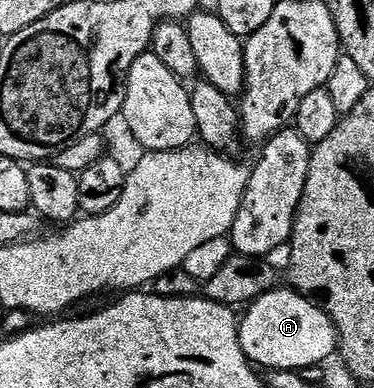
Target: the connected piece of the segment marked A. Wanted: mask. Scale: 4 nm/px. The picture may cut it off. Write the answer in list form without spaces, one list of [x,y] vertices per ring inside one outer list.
[[[284,286],[285,288],[273,288],[262,291],[258,300],[253,301],[244,309],[239,320],[239,331],[241,333],[241,345],[243,354],[250,364],[261,370],[287,370],[288,372],[301,372],[307,367],[322,365],[325,358],[338,351],[339,341],[337,339],[337,328],[333,320],[327,315],[320,304],[312,301],[307,296],[302,296],[296,288]]]

